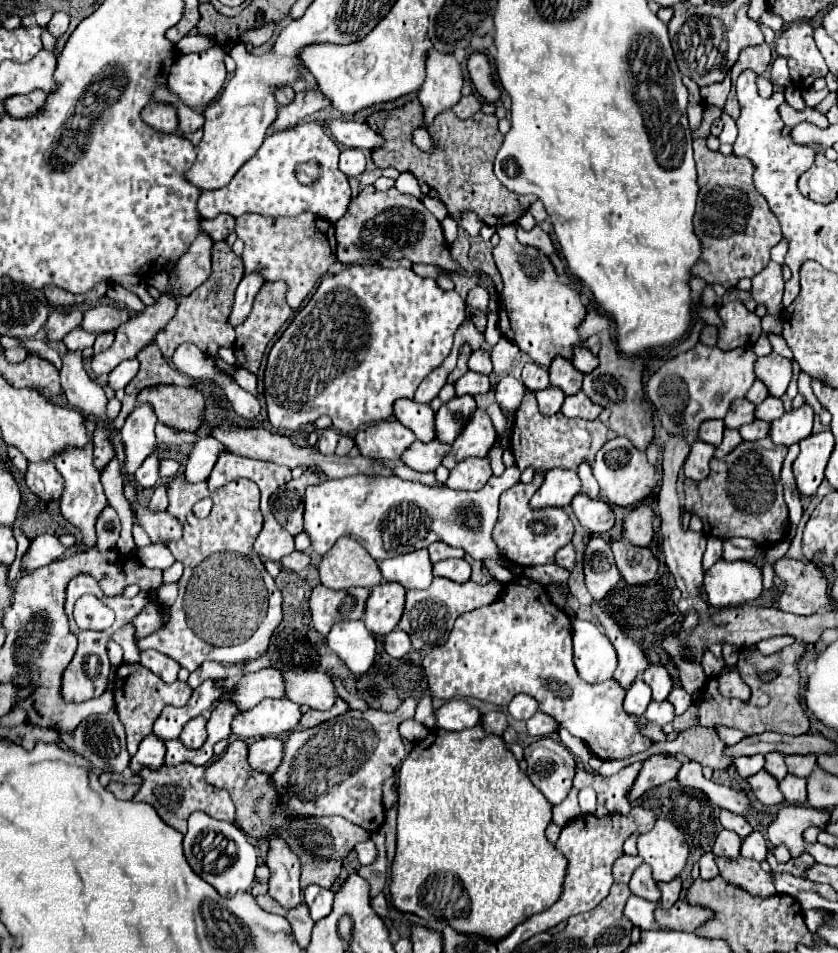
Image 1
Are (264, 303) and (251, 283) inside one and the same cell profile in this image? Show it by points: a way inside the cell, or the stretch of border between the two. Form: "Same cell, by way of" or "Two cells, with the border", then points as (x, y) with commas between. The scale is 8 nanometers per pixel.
Two cells, with the border (235, 329), (251, 313), (255, 298), (264, 283)

